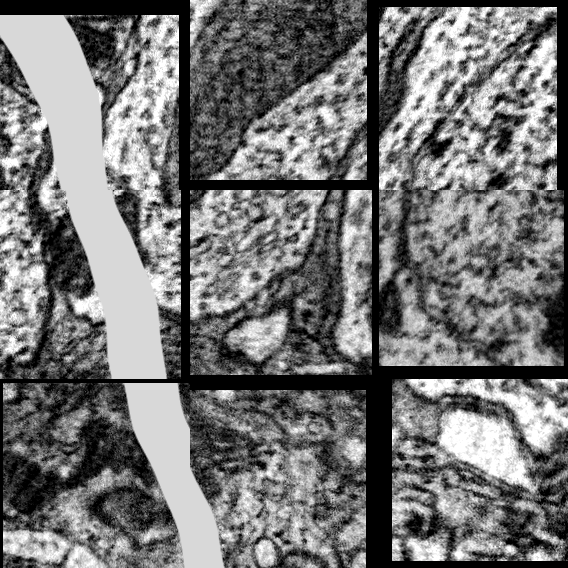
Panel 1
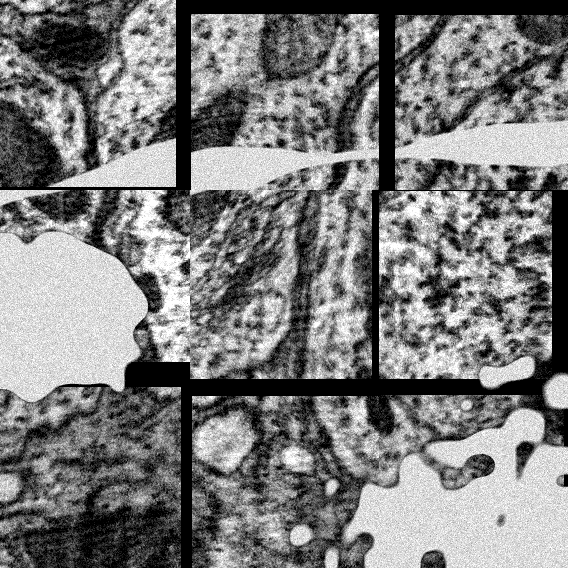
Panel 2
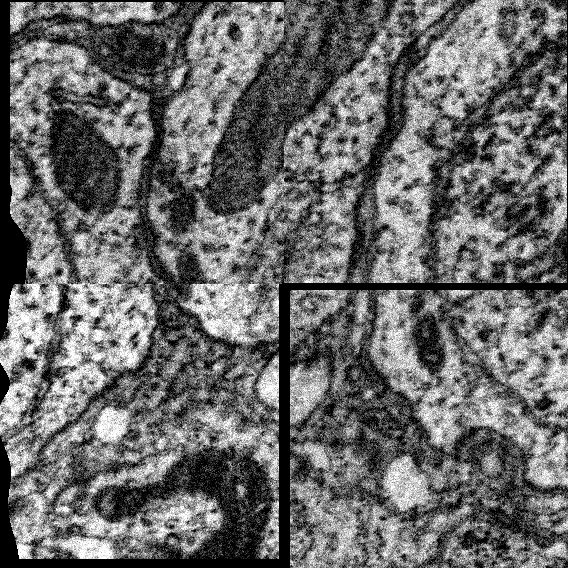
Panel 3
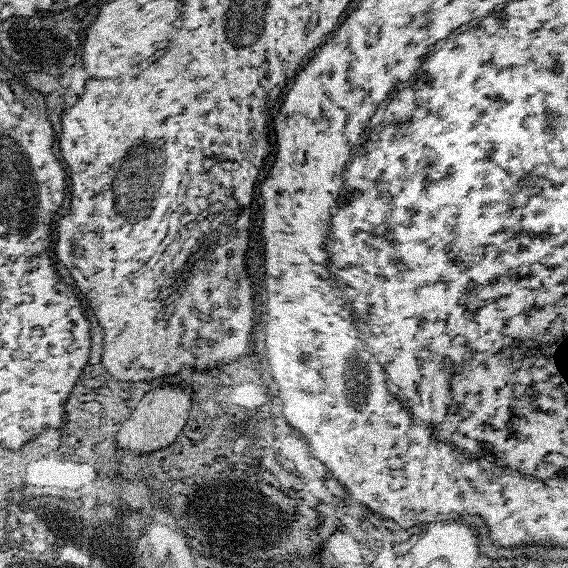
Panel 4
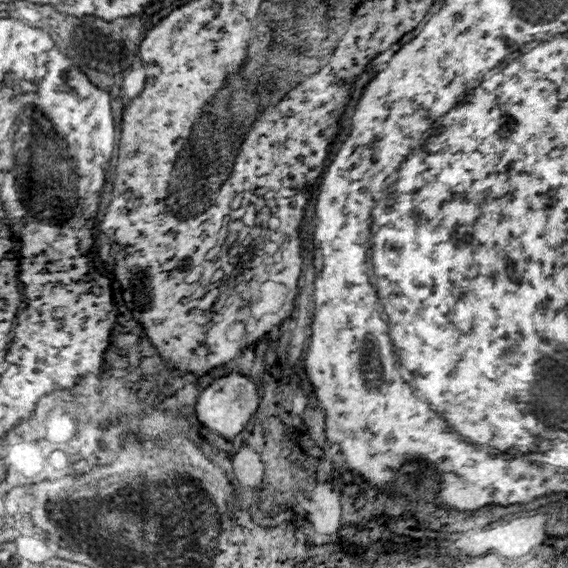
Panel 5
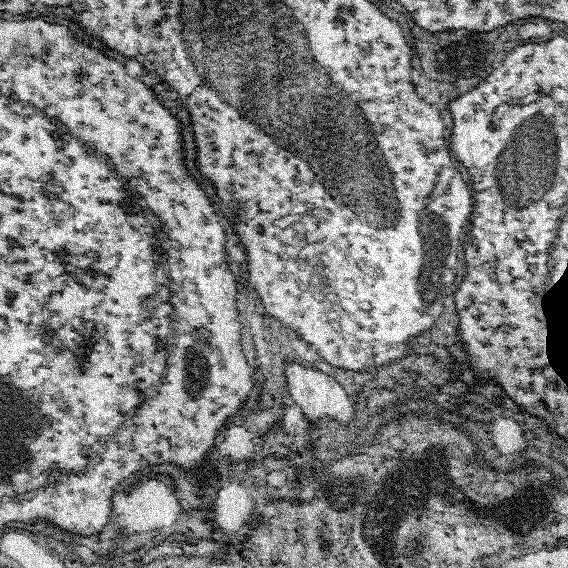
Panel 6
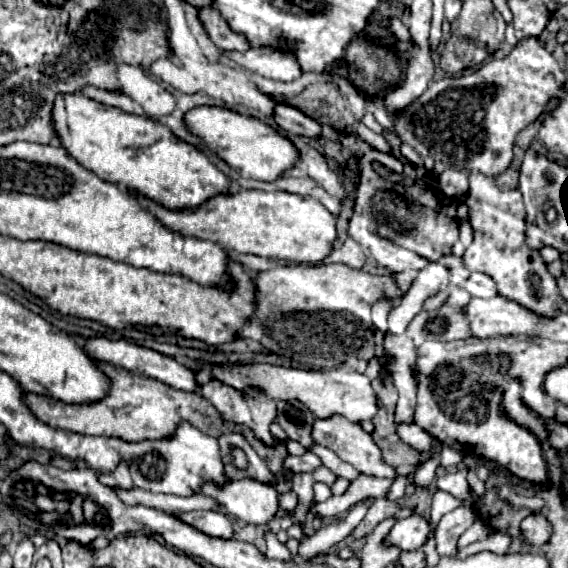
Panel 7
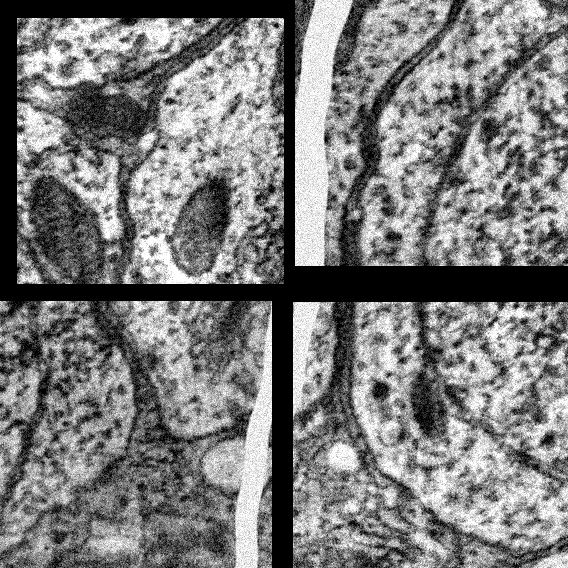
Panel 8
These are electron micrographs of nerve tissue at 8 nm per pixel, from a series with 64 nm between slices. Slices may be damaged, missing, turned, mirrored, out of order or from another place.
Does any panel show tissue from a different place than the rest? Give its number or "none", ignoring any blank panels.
7

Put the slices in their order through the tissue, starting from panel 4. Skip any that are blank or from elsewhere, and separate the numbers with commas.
4, 8, 2, 5, 3, 6, 1

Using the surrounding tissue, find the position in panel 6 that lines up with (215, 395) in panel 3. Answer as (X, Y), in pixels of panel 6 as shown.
(403, 425)

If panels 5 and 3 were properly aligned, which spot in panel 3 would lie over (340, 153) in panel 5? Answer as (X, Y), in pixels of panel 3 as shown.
(387, 143)

